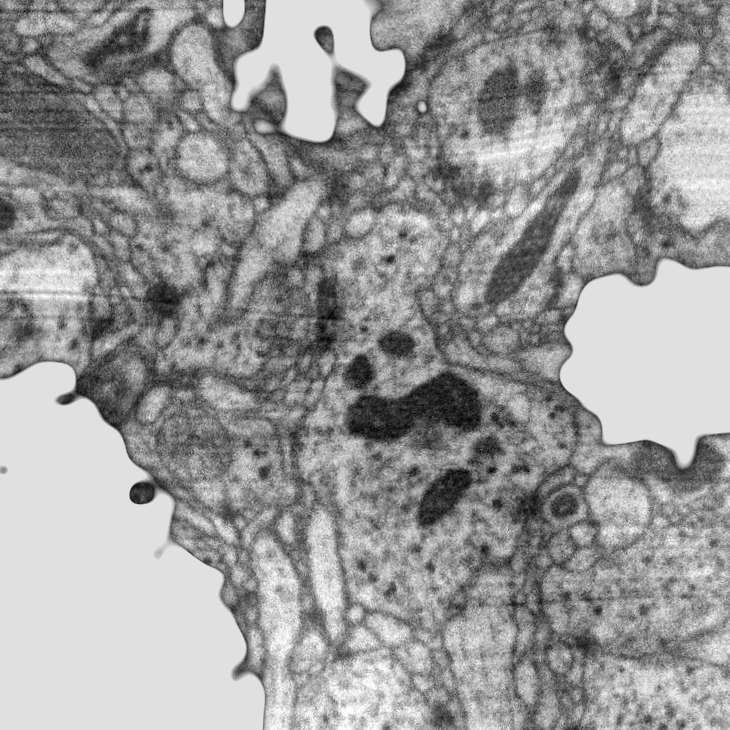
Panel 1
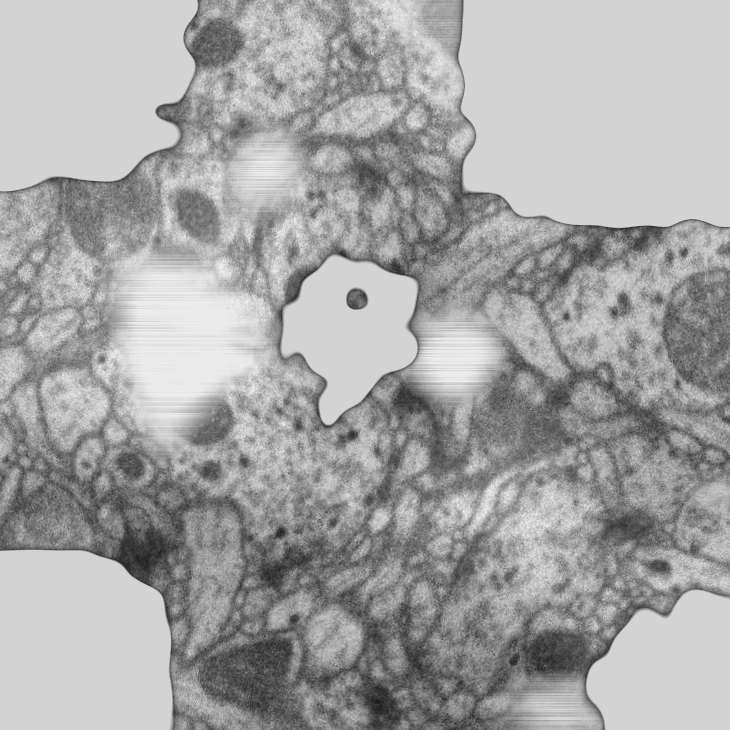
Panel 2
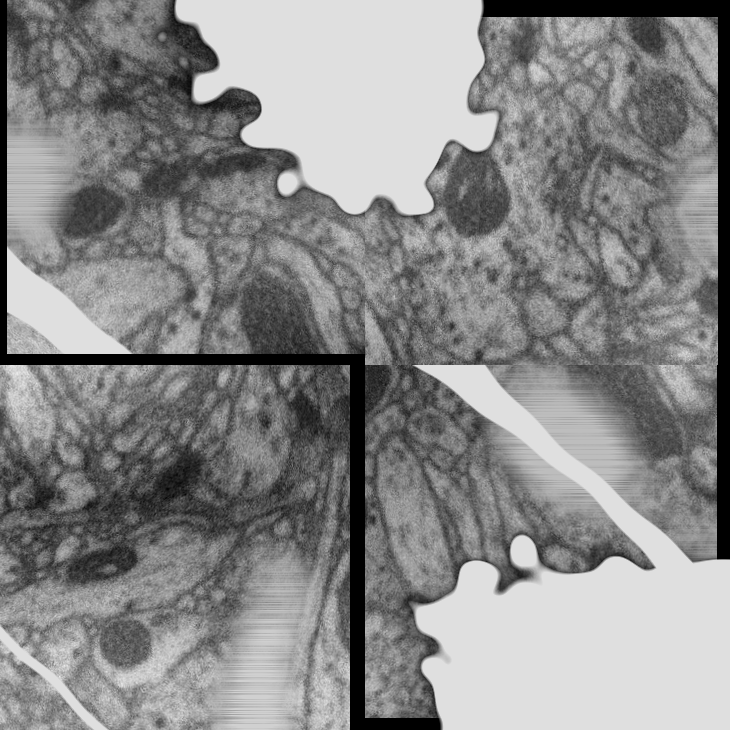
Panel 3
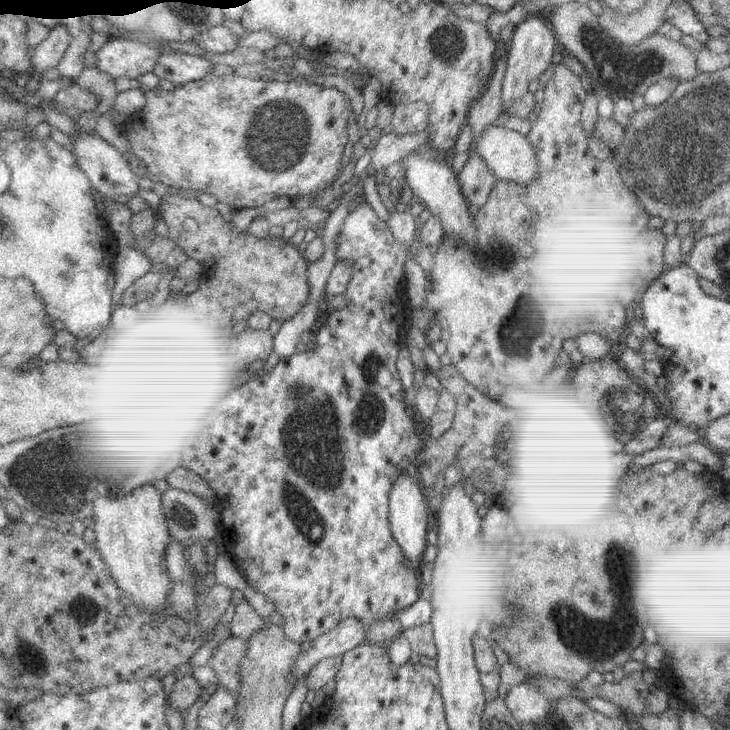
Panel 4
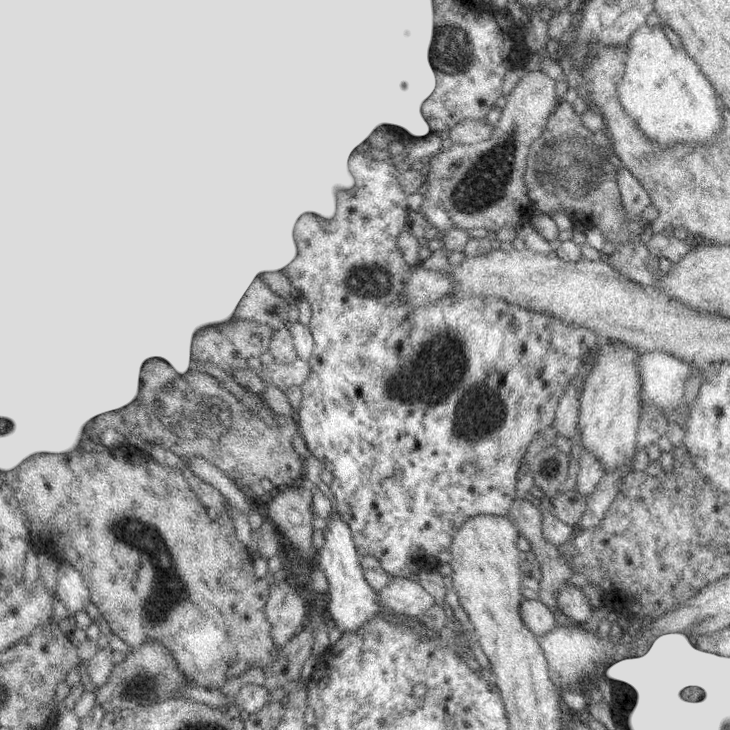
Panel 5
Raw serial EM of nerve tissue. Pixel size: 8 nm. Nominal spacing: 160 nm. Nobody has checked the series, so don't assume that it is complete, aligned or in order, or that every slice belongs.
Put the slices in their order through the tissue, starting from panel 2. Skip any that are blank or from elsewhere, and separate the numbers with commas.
2, 5, 1, 4, 3

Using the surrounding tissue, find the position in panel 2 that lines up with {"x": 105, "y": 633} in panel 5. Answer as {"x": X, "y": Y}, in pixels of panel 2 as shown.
{"x": 606, "y": 600}

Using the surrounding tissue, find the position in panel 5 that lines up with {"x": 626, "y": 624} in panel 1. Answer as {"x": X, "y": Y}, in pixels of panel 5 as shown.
{"x": 643, "y": 586}

